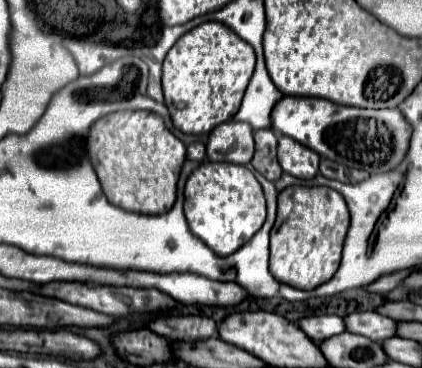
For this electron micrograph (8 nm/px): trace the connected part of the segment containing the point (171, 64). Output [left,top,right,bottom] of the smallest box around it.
[163,21,255,135]

